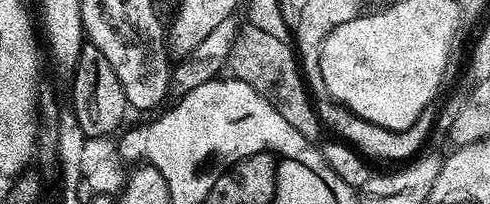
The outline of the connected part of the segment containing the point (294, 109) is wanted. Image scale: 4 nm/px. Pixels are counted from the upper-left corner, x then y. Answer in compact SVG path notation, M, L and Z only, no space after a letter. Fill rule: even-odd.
M244 23L233 38L226 71L234 79L245 82L245 86L253 86L253 90L264 96L277 110L277 114L281 114L281 118L285 118L285 122L289 122L289 126L297 130L297 134L301 134L306 140L318 141L319 132L321 133L319 113L313 100L311 104L312 97L296 49L290 43L281 42L268 32L259 30L257 26Z

